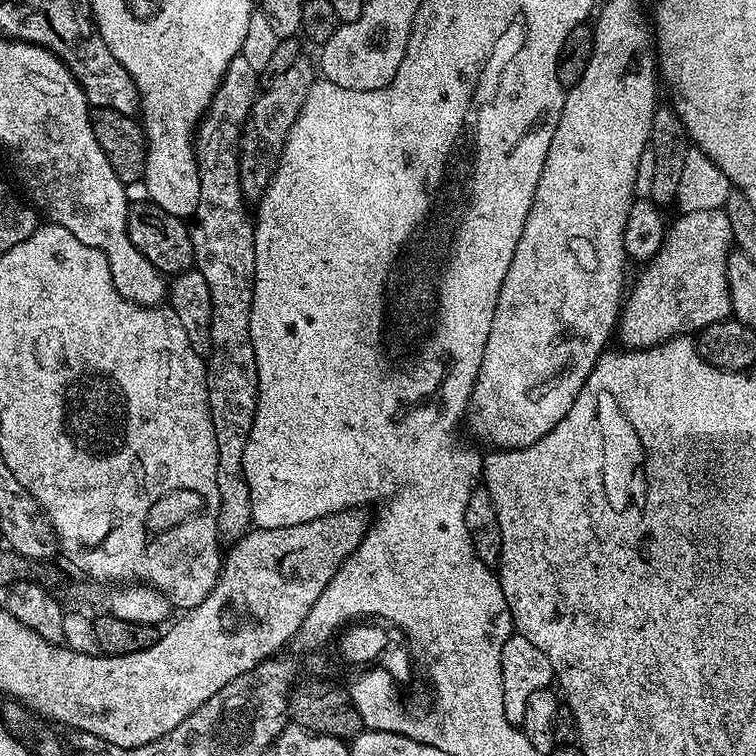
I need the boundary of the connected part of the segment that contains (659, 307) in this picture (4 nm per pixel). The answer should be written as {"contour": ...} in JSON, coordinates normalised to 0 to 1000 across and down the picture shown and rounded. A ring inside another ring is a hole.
{"contour":[[[956,276],[930,278],[913,280],[910,283],[901,282],[896,284],[896,291],[888,292],[886,300],[882,303],[878,313],[878,323],[870,331],[870,336],[865,343],[856,345],[851,351],[852,361],[841,370],[841,377],[835,377],[833,385],[829,388],[828,396],[823,403],[823,411],[817,425],[817,450],[820,444],[821,456],[829,458],[836,463],[851,463],[854,460],[866,460],[869,455],[880,455],[882,450],[890,450],[894,444],[913,444],[925,440],[929,435],[942,427],[962,422],[968,414],[968,396],[966,394],[964,373],[960,368],[959,354],[963,351],[963,335],[967,333],[971,315],[970,304],[966,303],[964,286],[959,283]]]}

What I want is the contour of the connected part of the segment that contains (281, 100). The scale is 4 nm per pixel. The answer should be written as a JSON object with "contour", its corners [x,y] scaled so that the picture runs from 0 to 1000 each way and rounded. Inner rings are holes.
{"contour":[[[397,74],[377,95],[366,98],[365,107],[356,116],[353,112],[340,126],[336,140],[328,149],[328,159],[323,164],[323,173],[317,176],[317,245],[324,261],[344,262],[356,253],[360,233],[378,193],[378,183],[389,161],[397,155],[397,147],[405,135],[405,124],[410,124],[419,104],[419,86]]]}

